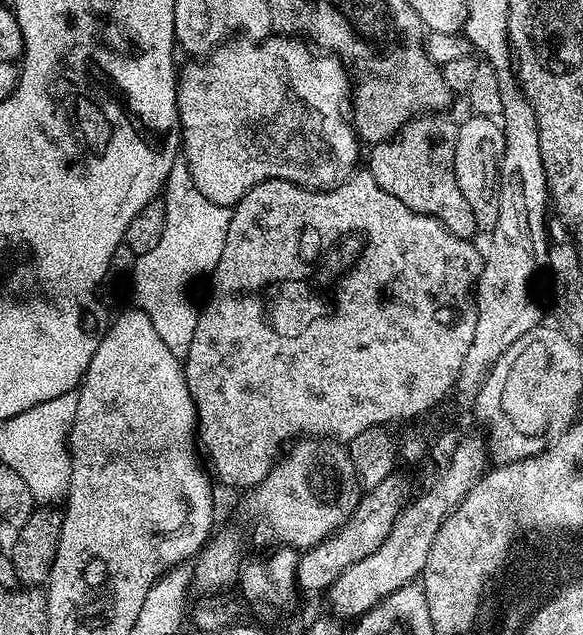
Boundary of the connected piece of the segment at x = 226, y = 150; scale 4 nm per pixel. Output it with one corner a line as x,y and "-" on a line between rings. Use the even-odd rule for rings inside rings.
272,35
263,38
260,42
250,39
231,39
220,45
206,59
188,60
188,65
178,70
177,107
181,130
181,157
189,167
189,175
193,175
193,183
197,183
197,191
201,191
205,199
218,205
234,207
254,185
263,181
288,181
306,189
326,191
342,185
356,172
355,164
359,161
361,145
349,120
349,98
353,93
353,81
349,76
349,70
340,58
334,55
320,55
318,52
311,53
312,46
307,45
298,45
295,39
287,35

